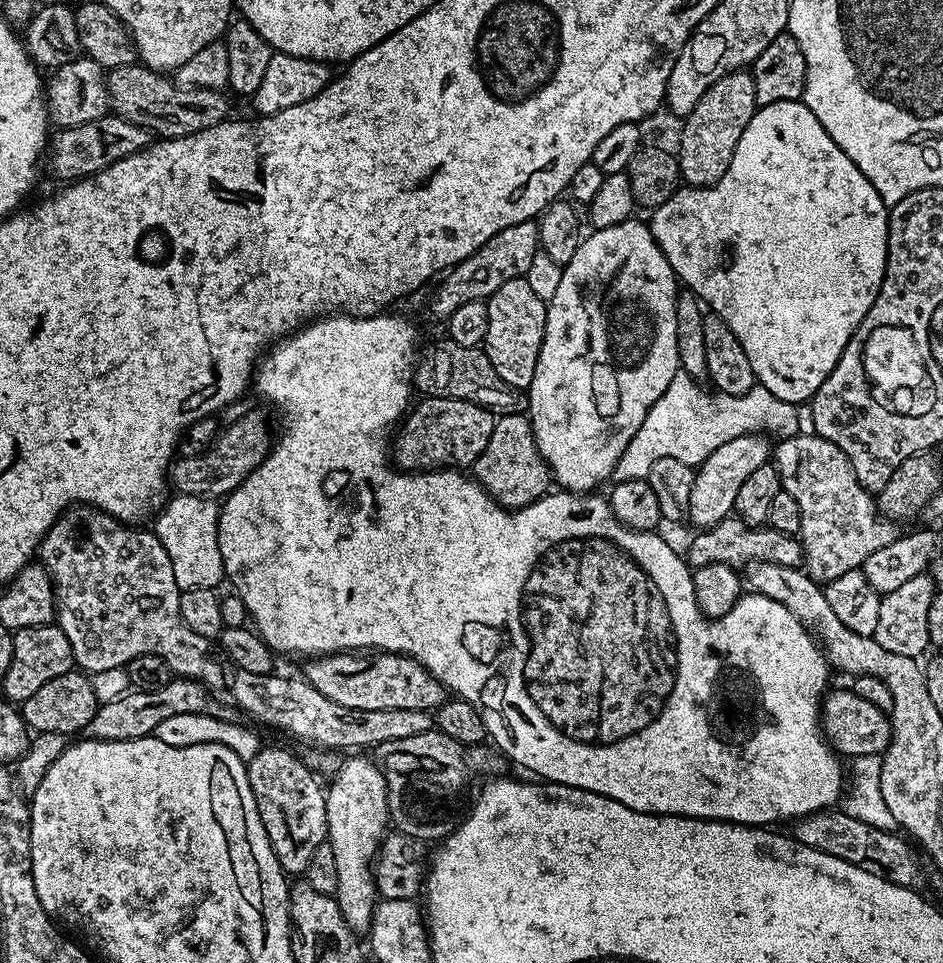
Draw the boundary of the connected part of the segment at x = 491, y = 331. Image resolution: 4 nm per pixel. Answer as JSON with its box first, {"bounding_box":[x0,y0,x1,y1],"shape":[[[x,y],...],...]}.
{"bounding_box":[482,276,548,390],"shape":[[[523,276],[510,278],[510,282],[502,282],[502,286],[494,290],[494,294],[488,297],[486,303],[490,314],[490,326],[486,330],[486,338],[482,345],[484,353],[490,358],[494,370],[498,370],[498,378],[502,378],[502,382],[506,382],[514,389],[526,390],[534,378],[534,370],[538,366],[538,354],[542,350],[548,321],[547,303],[542,298],[538,298],[538,294],[534,294],[530,282]]]}

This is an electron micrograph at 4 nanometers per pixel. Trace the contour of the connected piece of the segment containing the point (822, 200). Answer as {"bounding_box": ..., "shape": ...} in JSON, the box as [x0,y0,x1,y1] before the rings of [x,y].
{"bounding_box":[650,100,889,406],"shape":[[[800,100],[790,102],[774,102],[757,107],[750,118],[749,125],[739,139],[734,150],[729,169],[717,184],[708,188],[693,188],[682,186],[672,195],[661,208],[651,209],[650,227],[652,236],[664,252],[664,257],[670,262],[677,281],[687,291],[699,297],[701,301],[718,317],[730,330],[734,330],[734,338],[742,342],[742,350],[746,350],[746,358],[750,358],[750,366],[754,370],[759,387],[770,390],[774,398],[782,398],[782,402],[800,406],[811,401],[815,392],[826,382],[826,378],[834,370],[838,358],[842,358],[844,347],[858,330],[862,318],[874,306],[874,298],[878,298],[878,290],[882,286],[884,267],[888,257],[888,213],[889,205],[870,186],[866,174],[850,162],[840,147],[826,134],[822,122],[814,118],[814,114]]]}

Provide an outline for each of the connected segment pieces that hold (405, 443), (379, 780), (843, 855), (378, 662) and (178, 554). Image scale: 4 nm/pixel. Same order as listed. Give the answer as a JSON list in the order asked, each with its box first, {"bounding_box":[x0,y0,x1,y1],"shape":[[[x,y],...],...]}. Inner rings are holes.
[{"bounding_box":[390,396,496,472],"shape":[[[424,396],[421,401],[407,413],[404,433],[397,440],[395,437],[391,445],[390,456],[395,467],[415,472],[445,466],[471,466],[482,450],[486,450],[486,442],[490,442],[490,434],[494,434],[496,416],[487,408],[458,398]]]},{"bounding_box":[324,754,390,930],"shape":[[[352,754],[344,765],[341,763],[335,769],[331,777],[332,785],[327,785],[324,797],[326,798],[326,822],[328,823],[327,843],[334,850],[334,863],[338,866],[338,886],[334,893],[338,906],[346,918],[346,922],[353,930],[366,930],[372,920],[378,897],[376,894],[376,882],[374,879],[374,861],[378,855],[378,849],[390,828],[388,815],[388,791],[386,790],[386,778],[382,774],[379,764],[375,759],[364,754]]]},{"bounding_box":[792,810,920,889],"shape":[[[825,810],[814,815],[800,817],[793,823],[792,836],[810,849],[822,850],[843,861],[850,862],[869,874],[878,874],[903,888],[919,889],[920,864],[899,833],[888,832],[872,827],[869,823],[859,822],[858,818],[846,815],[842,810]]]},{"bounding_box":[303,650,446,710],"shape":[[[360,650],[355,654],[350,652],[333,652],[330,656],[318,656],[307,661],[308,664],[304,668],[303,675],[308,683],[313,684],[322,694],[326,694],[326,698],[330,698],[330,702],[338,702],[338,706],[350,706],[354,710],[436,710],[446,700],[446,689],[444,683],[438,678],[434,678],[428,671],[424,669],[412,656],[402,656],[398,652],[381,652],[379,650]]]},{"bounding_box":[154,494,225,593],"shape":[[[176,494],[159,509],[154,531],[162,546],[166,546],[166,554],[170,554],[170,566],[174,566],[174,582],[178,582],[181,593],[203,588],[219,589],[220,580],[225,579],[222,550],[218,546],[218,518],[221,505],[215,499],[206,496],[185,496]]]}]

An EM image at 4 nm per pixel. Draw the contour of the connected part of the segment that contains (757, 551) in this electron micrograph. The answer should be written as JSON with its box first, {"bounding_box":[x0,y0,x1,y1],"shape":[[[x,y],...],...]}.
{"bounding_box":[686,514,805,570],"shape":[[[733,514],[718,522],[712,528],[706,528],[695,533],[692,545],[686,551],[686,560],[693,569],[701,568],[707,564],[728,564],[740,570],[753,562],[772,560],[775,564],[801,567],[804,563],[805,549],[796,536],[787,536],[778,530],[767,526],[753,526]]]}

